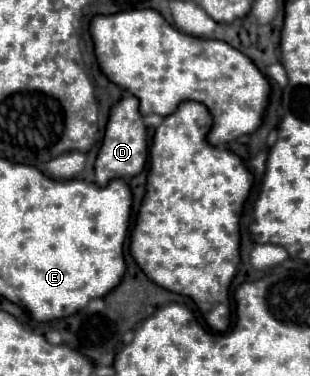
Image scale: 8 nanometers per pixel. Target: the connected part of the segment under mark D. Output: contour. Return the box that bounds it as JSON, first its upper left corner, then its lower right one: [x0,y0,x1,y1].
[94,97,148,185]

